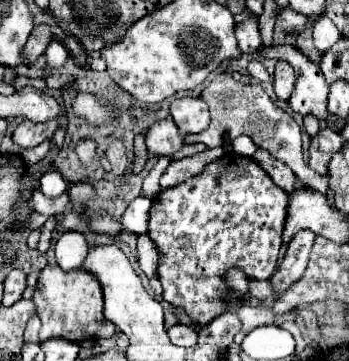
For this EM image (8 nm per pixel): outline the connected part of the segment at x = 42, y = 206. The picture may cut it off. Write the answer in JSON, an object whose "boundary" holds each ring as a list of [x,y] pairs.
{"boundary":[[[37,183],[37,187],[35,187],[33,193],[31,193],[31,203],[33,203],[33,211],[35,211],[35,213],[61,219],[65,207],[67,207],[67,203],[69,203],[69,195],[67,195],[67,191],[65,191],[63,195],[55,197],[55,199],[49,199],[49,197],[43,195],[43,191],[41,191],[39,183]]]}

